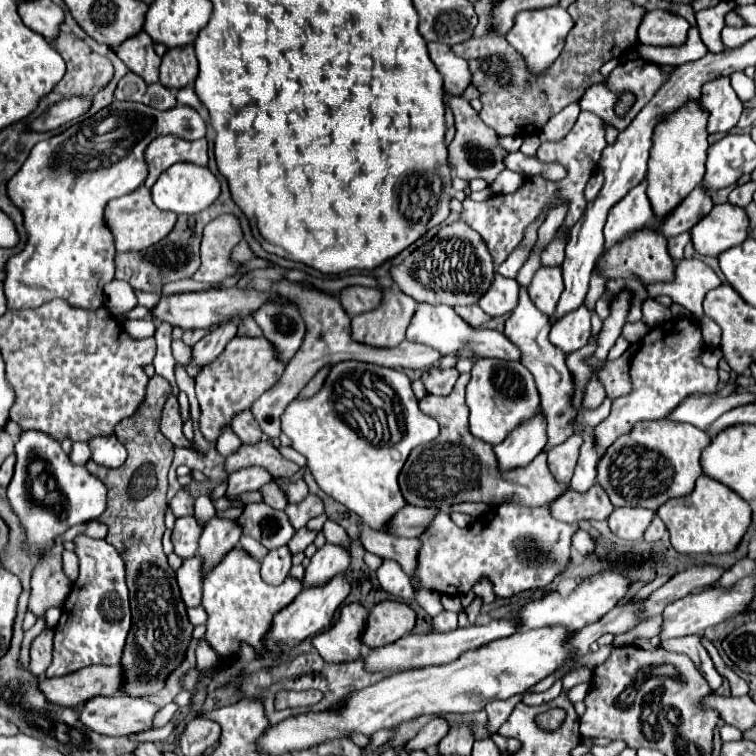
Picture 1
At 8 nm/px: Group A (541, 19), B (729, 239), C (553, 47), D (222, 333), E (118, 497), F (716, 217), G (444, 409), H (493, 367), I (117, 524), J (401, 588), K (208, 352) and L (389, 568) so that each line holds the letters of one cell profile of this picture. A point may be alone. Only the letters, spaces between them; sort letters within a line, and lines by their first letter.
A C
B F
D K
E I
G
H
J L

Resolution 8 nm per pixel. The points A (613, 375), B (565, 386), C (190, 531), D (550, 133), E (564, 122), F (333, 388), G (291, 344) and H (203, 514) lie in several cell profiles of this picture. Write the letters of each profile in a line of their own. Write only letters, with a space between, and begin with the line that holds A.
A
B
C
D E
F
G
H

